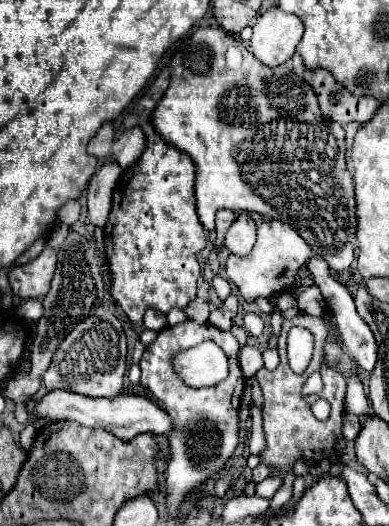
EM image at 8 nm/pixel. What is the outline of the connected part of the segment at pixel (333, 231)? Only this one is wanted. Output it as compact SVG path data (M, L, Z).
M199 27L187 37L173 53L169 71L169 89L153 109L149 121L171 147L193 159L197 169L197 215L203 227L215 227L215 213L219 209L269 215L293 225L309 247L329 263L329 269L349 269L357 219L353 177L345 165L345 131L337 123L325 123L313 89L287 65L271 69L259 63L239 39L221 27Z

